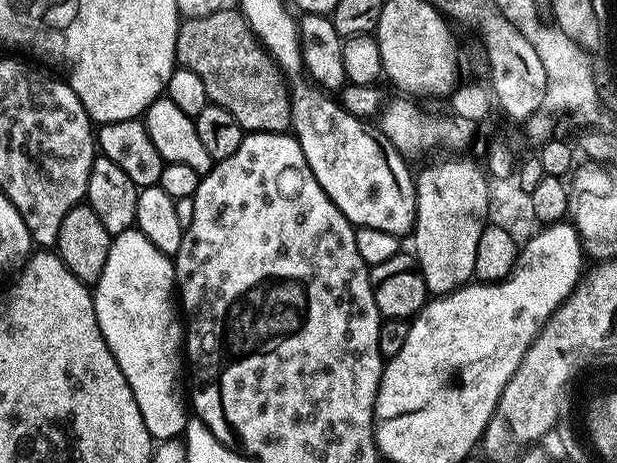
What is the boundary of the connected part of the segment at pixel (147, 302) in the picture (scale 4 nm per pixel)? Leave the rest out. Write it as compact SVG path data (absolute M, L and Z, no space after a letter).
M130 229L113 236L113 244L103 265L103 273L99 273L99 281L91 287L99 329L115 361L119 361L119 369L123 369L123 377L127 377L131 393L135 393L135 402L139 404L139 413L143 413L143 425L147 425L147 433L151 433L157 441L184 436L185 426L191 416L190 408L187 406L187 387L186 384L185 387L181 384L183 323L179 318L178 304L175 302L176 286L174 260L155 249L155 245L151 245L151 241L147 241L147 237L143 237L141 231Z

